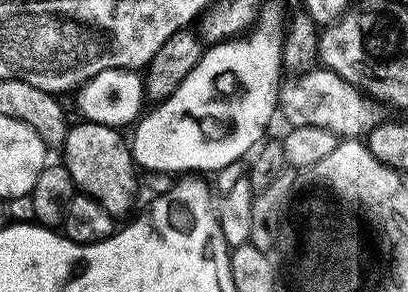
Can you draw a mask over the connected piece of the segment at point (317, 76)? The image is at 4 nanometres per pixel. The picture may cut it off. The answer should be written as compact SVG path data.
M325 67L287 80L278 94L278 108L281 116L286 116L287 126L324 127L324 131L332 131L340 139L365 138L384 119L383 102Z

